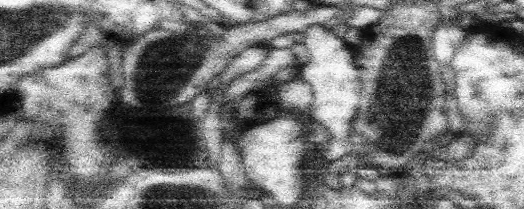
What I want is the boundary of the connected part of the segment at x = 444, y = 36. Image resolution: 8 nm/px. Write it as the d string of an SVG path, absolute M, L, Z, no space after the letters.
M454 22L450 26L438 26L434 32L434 56L440 64L440 68L448 68L452 64L452 58L456 54L456 48L462 44L466 36L466 26Z

